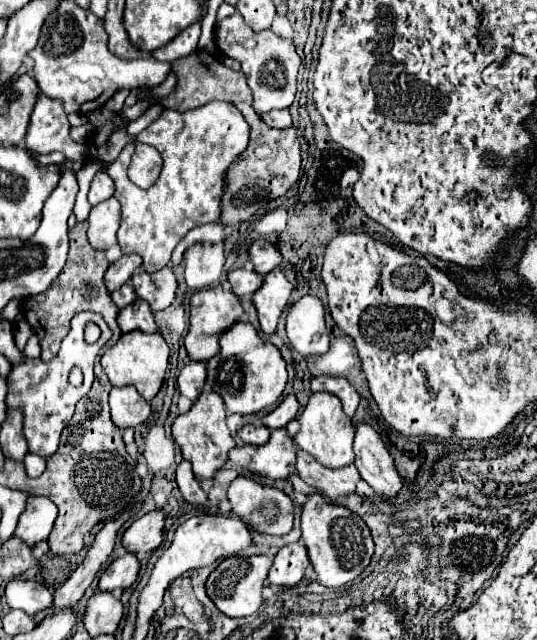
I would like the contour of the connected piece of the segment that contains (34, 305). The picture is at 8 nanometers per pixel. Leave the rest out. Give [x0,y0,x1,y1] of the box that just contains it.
[21,223,121,361]

